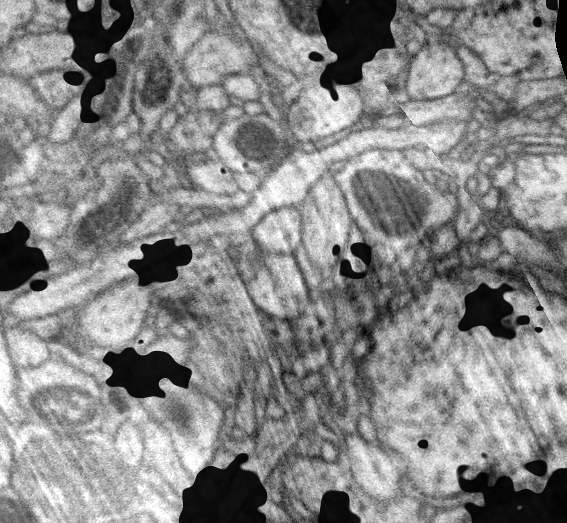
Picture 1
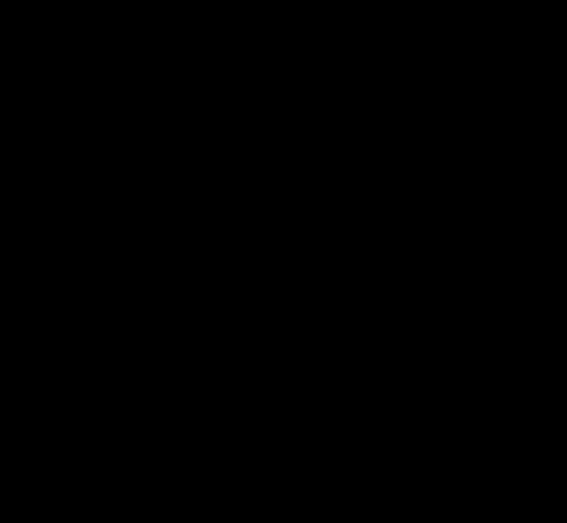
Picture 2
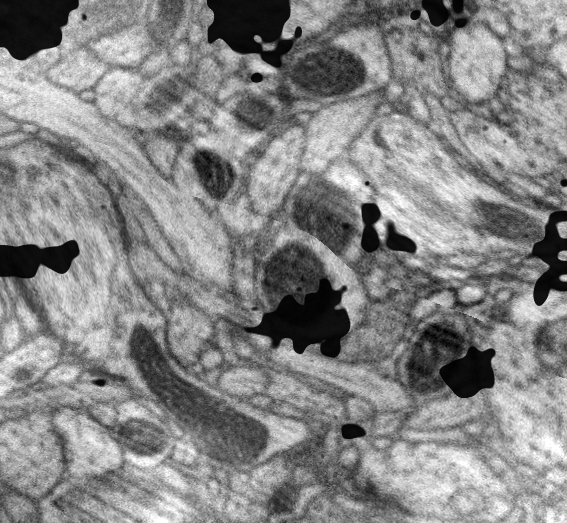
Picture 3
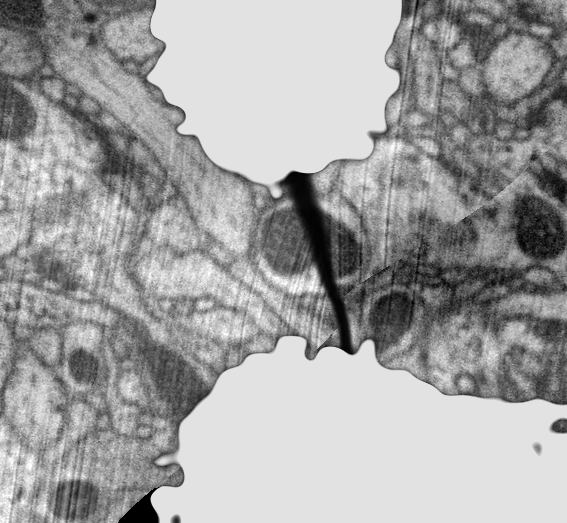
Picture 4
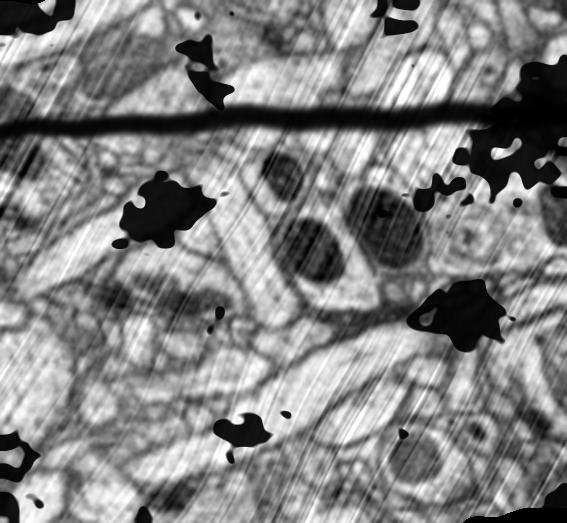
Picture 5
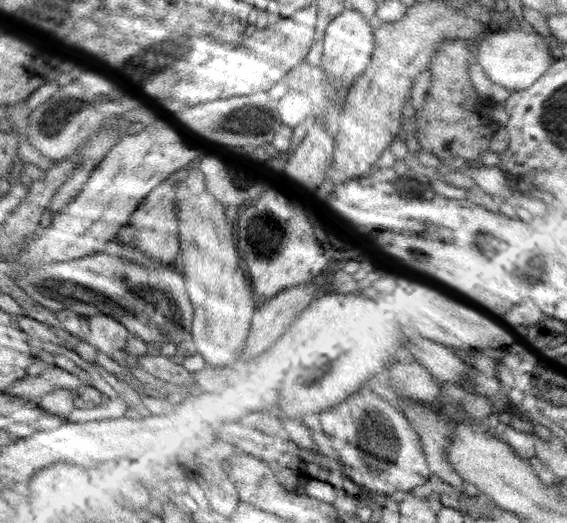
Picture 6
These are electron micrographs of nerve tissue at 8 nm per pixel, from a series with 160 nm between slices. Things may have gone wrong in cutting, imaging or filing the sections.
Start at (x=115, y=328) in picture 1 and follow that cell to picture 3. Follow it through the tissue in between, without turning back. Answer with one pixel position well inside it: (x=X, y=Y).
(x=189, y=330)

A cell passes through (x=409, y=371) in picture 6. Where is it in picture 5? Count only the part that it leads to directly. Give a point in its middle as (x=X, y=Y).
(x=424, y=404)

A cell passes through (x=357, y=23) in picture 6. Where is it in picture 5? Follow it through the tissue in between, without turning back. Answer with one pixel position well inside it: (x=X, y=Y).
(x=420, y=83)

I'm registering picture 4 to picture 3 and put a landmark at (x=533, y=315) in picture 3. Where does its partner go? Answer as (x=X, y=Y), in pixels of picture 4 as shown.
(x=512, y=344)

